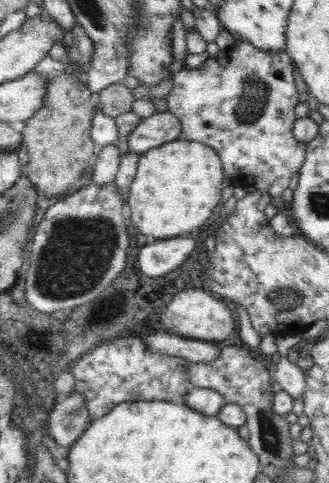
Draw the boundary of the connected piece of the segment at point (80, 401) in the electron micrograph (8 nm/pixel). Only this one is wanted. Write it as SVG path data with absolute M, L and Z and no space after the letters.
M75 391L68 400L56 406L48 423L49 434L64 449L71 450L93 420L84 394Z

